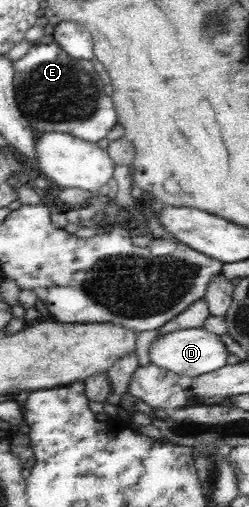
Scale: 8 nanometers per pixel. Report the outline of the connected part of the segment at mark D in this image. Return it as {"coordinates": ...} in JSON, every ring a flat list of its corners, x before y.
{"coordinates":[[201,328,172,331,152,341,149,357,153,365,172,371,180,376,197,377,226,366,229,352,220,335]]}

